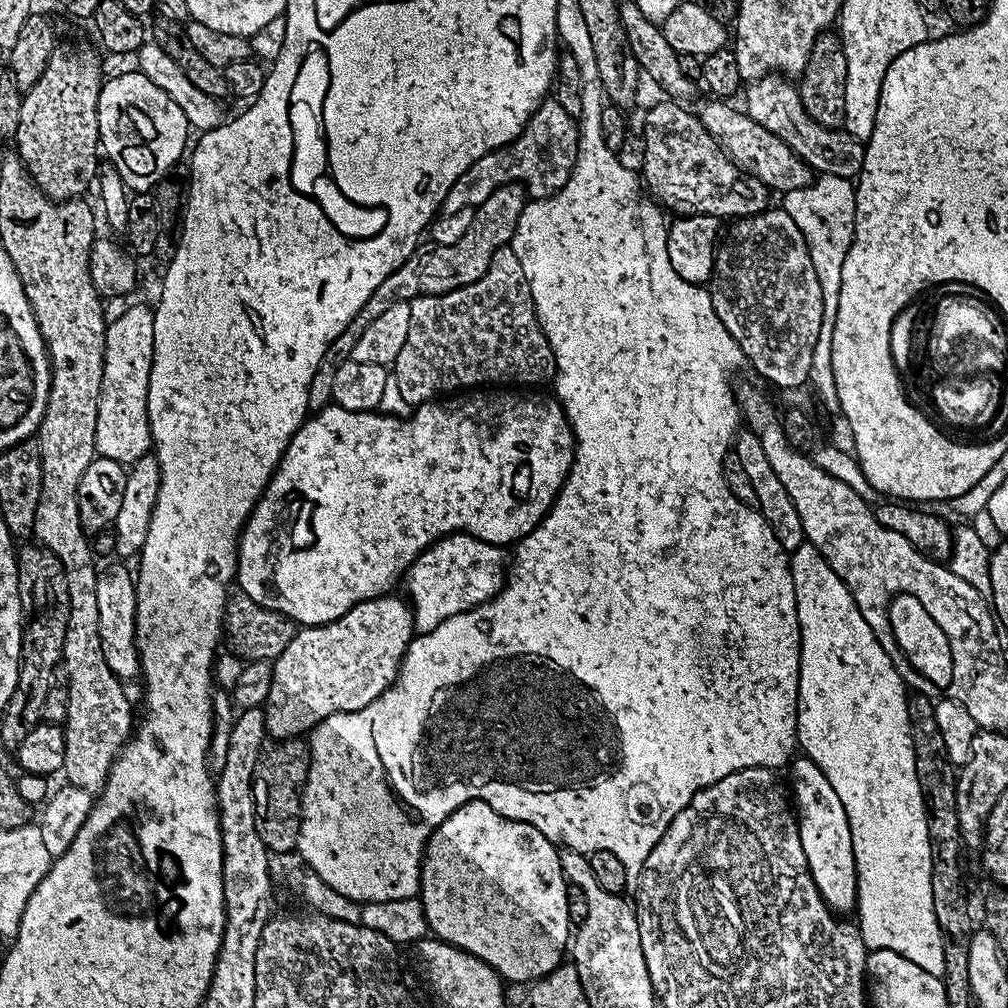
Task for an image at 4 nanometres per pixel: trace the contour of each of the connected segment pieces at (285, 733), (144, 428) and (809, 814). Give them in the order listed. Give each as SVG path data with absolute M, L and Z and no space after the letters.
M396 594L387 596L379 596L373 600L363 600L360 604L356 604L346 614L342 614L342 618L338 618L329 624L313 624L311 626L301 627L294 634L294 638L290 641L290 646L286 646L286 650L282 650L282 654L278 654L278 658L272 661L272 681L270 682L270 694L266 703L263 705L264 717L266 718L266 733L272 740L294 740L303 737L305 734L311 733L317 724L321 724L326 718L330 718L330 714L338 714L339 712L357 712L366 706L370 706L370 702L374 702L390 685L396 681L400 671L400 663L404 661L406 650L410 646L414 635L414 625L412 623L412 609L407 599L396 597Z
M132 304L116 321L104 330L104 369L102 390L98 402L98 426L96 427L96 451L114 462L131 466L135 460L149 455L153 447L152 431L148 425L148 387L150 366L154 358L154 311L144 304Z
M797 755L791 761L791 768L796 782L790 790L790 796L794 801L794 815L796 823L800 825L802 850L806 850L806 862L814 878L814 886L818 886L821 898L833 913L851 913L856 906L856 868L854 846L851 845L851 826L842 801L834 791L834 786L830 786L826 774L822 774L822 770L809 756Z

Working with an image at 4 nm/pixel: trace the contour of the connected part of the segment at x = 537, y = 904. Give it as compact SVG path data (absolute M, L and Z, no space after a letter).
M471 800L458 806L458 810L454 810L454 814L450 814L446 818L446 822L442 822L442 826L438 826L434 830L434 834L428 839L428 845L424 848L424 861L420 863L418 899L428 916L429 933L435 939L445 940L447 944L452 944L464 952L474 954L482 962L489 964L499 974L500 979L505 982L513 980L516 984L525 983L524 985L527 985L529 982L550 975L565 959L566 949L570 944L570 928L568 932L568 919L570 919L568 910L569 883L564 879L560 854L561 849L553 844L550 838L546 838L546 834L542 834L542 830L538 830L529 821L506 818L502 814L498 814L498 810L486 806L486 802L481 800Z

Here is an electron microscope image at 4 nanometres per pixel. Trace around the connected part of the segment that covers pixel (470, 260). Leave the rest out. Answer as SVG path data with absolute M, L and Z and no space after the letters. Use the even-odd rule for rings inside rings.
M523 184L502 186L498 190L494 190L494 194L490 194L490 198L486 198L486 202L478 205L474 214L474 222L470 222L470 230L466 230L466 234L462 234L462 238L458 238L458 242L454 242L450 246L437 244L427 246L428 248L421 247L412 252L410 258L406 258L406 262L402 262L402 266L398 266L398 270L394 270L394 274L390 274L390 278L386 278L386 282L382 282L382 286L378 286L378 290L374 290L374 294L366 302L366 306L362 306L362 310L358 310L358 314L354 314L354 318L350 318L346 330L342 334L338 334L338 338L334 338L334 342L330 342L330 350L326 350L326 354L322 354L322 362L318 362L318 370L310 382L309 409L319 410L332 403L334 374L338 374L338 366L342 366L342 362L352 358L352 351L358 338L362 338L366 326L370 326L370 322L374 322L374 318L378 318L378 314L382 314L386 305L399 300L411 302L419 296L437 296L443 292L458 290L462 286L470 286L470 282L478 282L478 278L482 278L482 274L486 274L490 260L494 258L494 254L499 248L507 248L511 245L512 236L516 233L518 218L522 218L525 203L526 189Z

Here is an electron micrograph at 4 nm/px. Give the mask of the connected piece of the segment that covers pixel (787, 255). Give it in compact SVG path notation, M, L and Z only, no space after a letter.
M772 206L767 210L758 213L757 216L741 216L733 219L732 224L727 225L722 239L719 241L715 257L712 261L712 279L710 281L710 291L712 294L712 305L714 314L730 330L730 338L738 342L742 350L745 361L761 376L764 380L769 380L776 388L800 388L808 384L808 375L814 362L814 345L818 342L818 330L822 326L822 286L818 286L818 274L814 274L814 262L810 262L810 250L806 246L806 238L802 238L802 230L798 230L798 225L790 214L786 214L783 207Z

